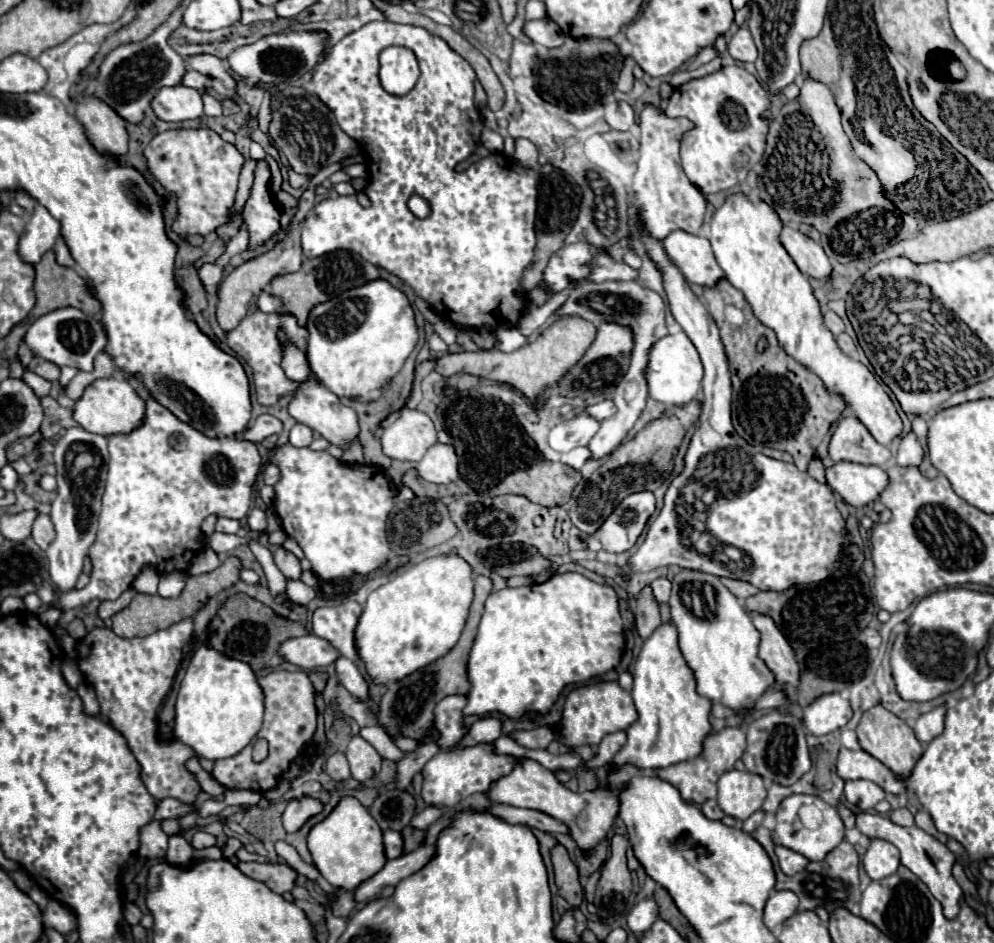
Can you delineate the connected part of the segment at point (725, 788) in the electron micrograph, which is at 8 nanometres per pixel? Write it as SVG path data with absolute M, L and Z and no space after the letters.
M730 770L718 780L718 804L724 814L746 820L762 808L766 798L764 780L758 774Z

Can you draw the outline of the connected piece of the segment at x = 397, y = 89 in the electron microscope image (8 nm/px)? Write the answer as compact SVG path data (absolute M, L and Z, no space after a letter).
M388 46L380 52L378 78L382 88L394 96L406 96L420 78L416 54L404 46Z

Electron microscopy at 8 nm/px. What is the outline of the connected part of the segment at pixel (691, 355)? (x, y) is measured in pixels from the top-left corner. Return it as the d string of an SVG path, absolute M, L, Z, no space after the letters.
M684 332L664 336L662 340L656 342L656 346L652 346L650 362L646 368L646 378L648 378L648 394L654 400L662 402L664 406L688 404L700 394L702 376L704 376L704 368L702 368L698 350Z

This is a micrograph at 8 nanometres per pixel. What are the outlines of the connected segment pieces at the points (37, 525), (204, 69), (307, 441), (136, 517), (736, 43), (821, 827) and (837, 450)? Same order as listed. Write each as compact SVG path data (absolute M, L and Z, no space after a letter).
M40 513L40 518L36 518L36 522L32 526L34 542L44 550L48 546L48 542L52 540L52 534L54 534L54 530L52 530L50 517Z
M200 54L200 56L192 56L190 58L190 66L206 76L218 78L224 82L224 86L228 86L230 90L236 90L236 80L226 72L226 66L222 66L214 56L208 54Z
M294 424L294 428L290 430L290 444L296 448L310 446L312 440L314 440L314 432L306 424Z
M138 386L140 396L146 400L146 422L140 430L122 436L108 436L110 468L106 480L106 492L102 498L100 528L96 542L90 550L92 576L88 586L62 593L60 606L64 610L78 608L90 600L116 600L136 578L146 564L158 564L162 574L174 570L186 570L188 562L202 548L200 524L208 514L226 518L244 518L250 510L252 486L262 470L262 458L256 444L240 442L236 438L208 438L192 426L180 422L172 412L164 410L156 400L148 398L148 392Z
M738 28L738 32L732 36L732 40L728 42L728 52L734 60L740 62L756 62L758 58L758 50L754 46L754 40L748 32L748 28Z
M794 794L786 798L776 812L776 844L782 844L808 860L822 860L830 850L834 850L844 840L844 824L838 810L826 804L822 798L808 794Z
M842 418L830 440L830 458L834 462L858 462L858 464L874 464L886 466L892 458L892 452L878 444L866 426L856 418Z

